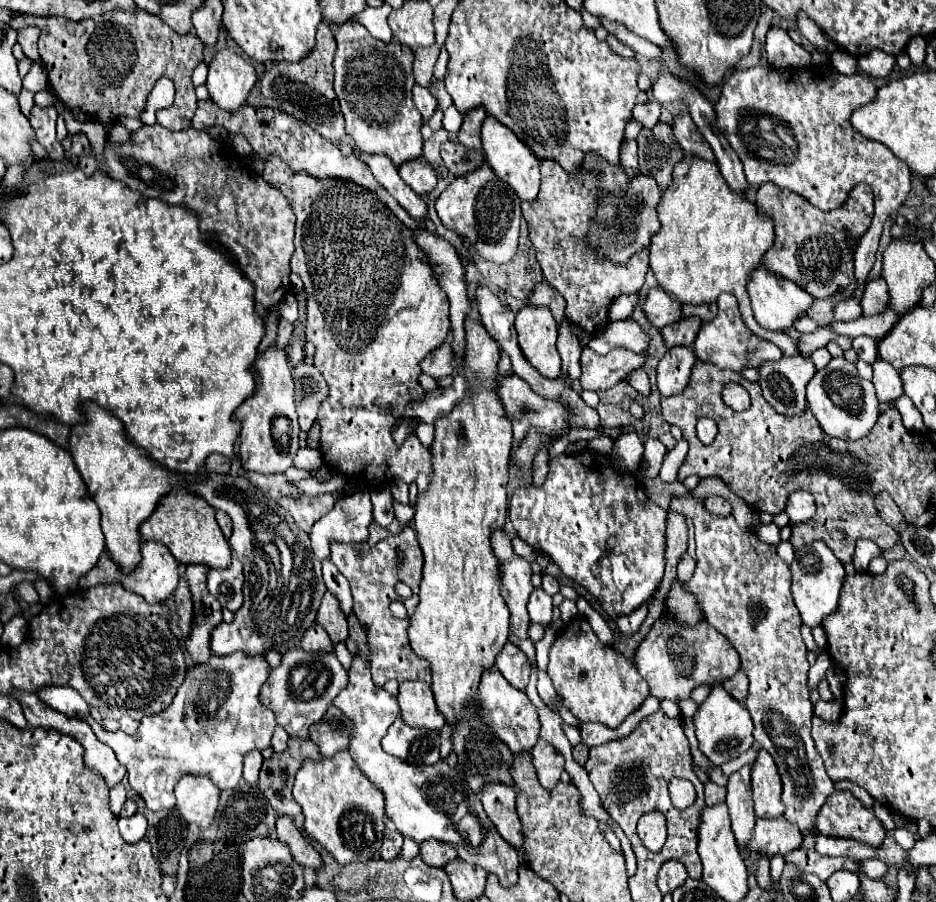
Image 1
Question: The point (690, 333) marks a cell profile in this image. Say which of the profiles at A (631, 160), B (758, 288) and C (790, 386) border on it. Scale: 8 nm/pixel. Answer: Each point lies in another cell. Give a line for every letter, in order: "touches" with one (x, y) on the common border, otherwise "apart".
A: apart
B: apart
C: apart

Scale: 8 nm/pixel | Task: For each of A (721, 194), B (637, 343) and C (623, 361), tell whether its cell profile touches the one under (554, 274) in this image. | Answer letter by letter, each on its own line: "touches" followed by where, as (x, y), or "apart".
A: touches (648, 258)
B: touches (600, 330)
C: touches (581, 329)

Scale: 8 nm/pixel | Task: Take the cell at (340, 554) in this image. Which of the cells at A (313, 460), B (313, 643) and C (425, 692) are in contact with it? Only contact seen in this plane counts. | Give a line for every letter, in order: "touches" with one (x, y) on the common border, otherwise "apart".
A: apart
B: apart
C: touches (416, 679)

